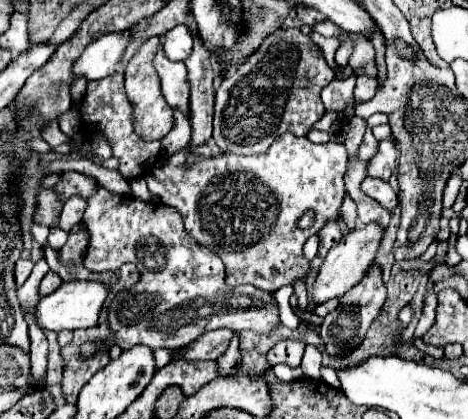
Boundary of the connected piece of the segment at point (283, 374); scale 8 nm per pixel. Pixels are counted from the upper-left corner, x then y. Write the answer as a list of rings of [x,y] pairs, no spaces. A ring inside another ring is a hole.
[[[275,365],[275,367],[273,367],[273,373],[275,373],[281,381],[295,381],[295,379],[303,377],[301,369],[291,369],[291,367],[287,367],[287,365]]]

